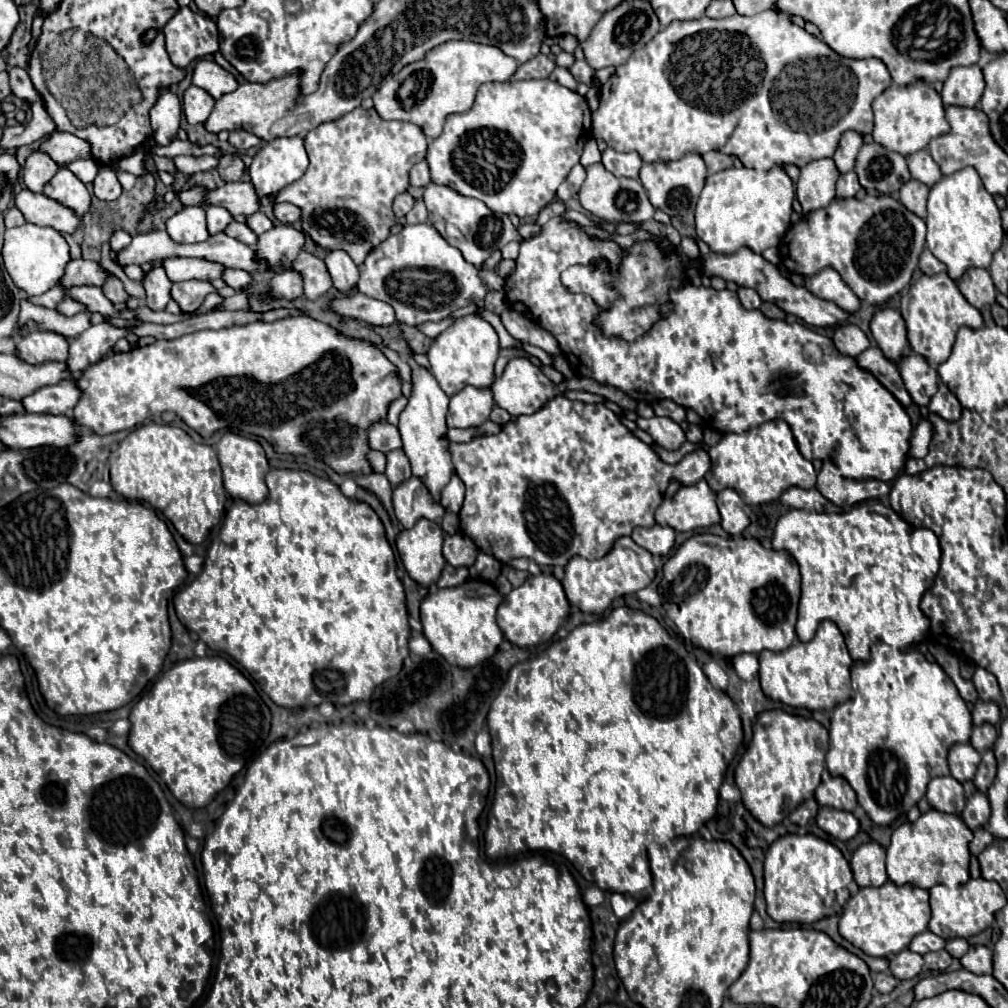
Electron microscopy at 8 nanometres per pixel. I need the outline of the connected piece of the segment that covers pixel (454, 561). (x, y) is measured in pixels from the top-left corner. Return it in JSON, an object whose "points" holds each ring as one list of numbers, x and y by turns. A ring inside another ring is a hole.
{"points":[[456,533,445,535,443,543,443,557,451,565,465,565,471,567,479,555,479,549,467,535]]}

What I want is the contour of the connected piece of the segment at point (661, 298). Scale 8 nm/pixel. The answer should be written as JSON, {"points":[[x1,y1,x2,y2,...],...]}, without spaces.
{"points":[[653,241,635,243,627,249,629,255,619,265,617,273,611,273,605,263,599,267,569,267,561,273,561,283,573,291,573,293,587,293,595,299,597,305,607,307,605,313,597,315,595,323,603,329,607,337,623,337,627,341,633,341,641,337,645,331,651,329,651,325,661,317,667,315,671,309,671,303,667,299,669,287,679,287,683,279,683,263,677,255,665,257,661,249]]}

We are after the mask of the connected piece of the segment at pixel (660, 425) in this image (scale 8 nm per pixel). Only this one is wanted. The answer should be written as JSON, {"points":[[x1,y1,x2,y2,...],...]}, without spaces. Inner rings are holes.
{"points":[[639,417,637,427,647,431,653,437,653,441,667,451,675,451,685,443,683,429,669,417,651,417,651,419]]}

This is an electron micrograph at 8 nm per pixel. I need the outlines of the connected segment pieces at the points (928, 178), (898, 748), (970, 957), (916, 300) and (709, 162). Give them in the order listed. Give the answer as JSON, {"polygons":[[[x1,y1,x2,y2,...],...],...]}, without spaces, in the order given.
{"polygons":[[[921,149,917,153,911,153,907,159,907,165,909,165,909,171,911,171,911,177,925,183,925,185,935,185,939,179,941,179,941,169,937,167,937,163,931,159,931,155]],[[877,641,871,647,871,657,867,661,853,663,853,673,855,677,851,681,859,693,855,691,849,701,835,707,825,761,831,775,839,775,851,783,859,805,867,811,871,821,877,825,889,825,925,795,927,783,933,777,949,775,947,753,953,743,969,743,973,729,971,713,941,665,927,661,919,651,893,649,883,641]],[[973,945,969,947,969,951,961,957,961,965,971,971,971,973,991,973,991,949,987,949,985,945]],[[945,271,937,275,921,275,901,297,901,315,907,323,907,339,911,349,923,355,933,367,949,357,959,327,983,327,981,311,967,303,967,299,957,289,957,283]],[[709,151,709,153,705,153,703,161,705,161,709,173,717,173,717,171,723,171,723,169,727,169,727,167,733,165,731,155,725,155,721,151]]]}

